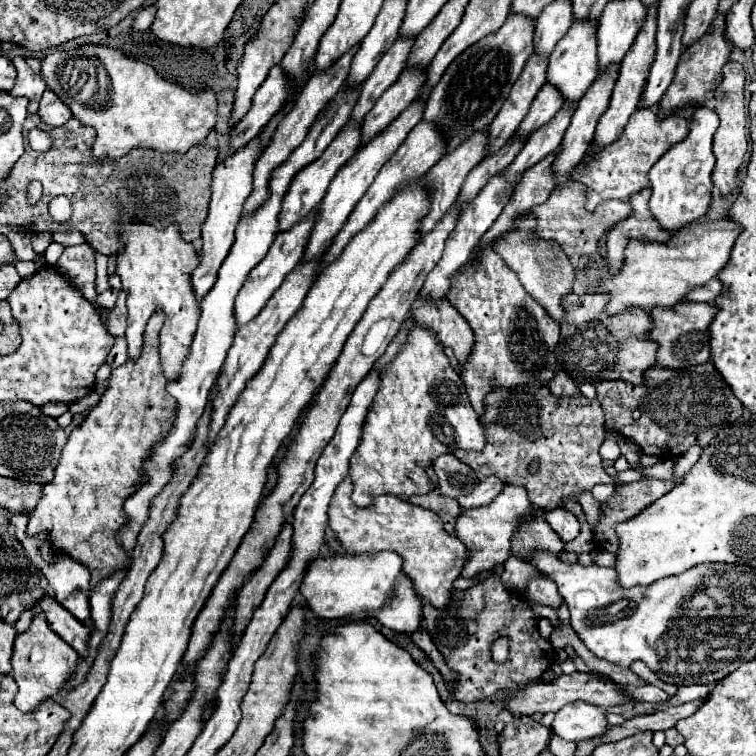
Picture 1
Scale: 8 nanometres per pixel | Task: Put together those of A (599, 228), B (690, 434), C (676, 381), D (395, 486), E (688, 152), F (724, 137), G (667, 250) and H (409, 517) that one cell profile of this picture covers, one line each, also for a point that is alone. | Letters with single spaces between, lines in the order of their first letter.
A
B C
D
E
F
G
H

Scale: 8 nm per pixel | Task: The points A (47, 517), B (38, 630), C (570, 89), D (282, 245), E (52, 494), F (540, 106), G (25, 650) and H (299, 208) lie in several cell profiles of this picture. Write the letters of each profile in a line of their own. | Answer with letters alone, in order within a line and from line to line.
A E
B G
C
D
F
H

